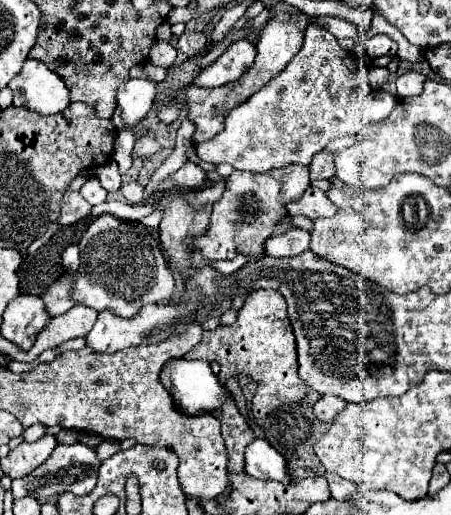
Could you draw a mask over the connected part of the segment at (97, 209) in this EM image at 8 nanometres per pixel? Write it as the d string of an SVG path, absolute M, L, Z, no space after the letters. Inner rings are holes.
M107 199L105 203L101 205L95 205L91 209L91 217L99 217L103 213L109 213L121 221L139 221L141 217L153 213L155 205L153 203L147 203L147 205L131 205L131 203L121 203L121 201L115 201L115 199Z

